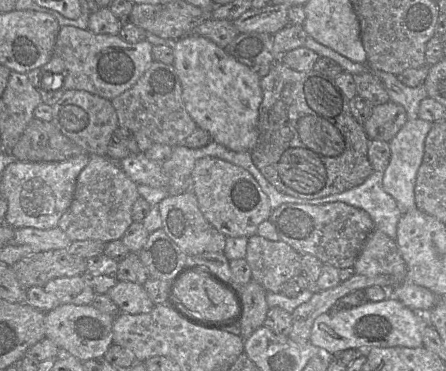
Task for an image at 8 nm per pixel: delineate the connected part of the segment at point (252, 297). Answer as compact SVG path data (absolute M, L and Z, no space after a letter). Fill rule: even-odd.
M251 279L240 289L243 314L238 327L240 327L240 335L245 340L256 329L264 325L269 308L266 302L267 291L256 281Z

